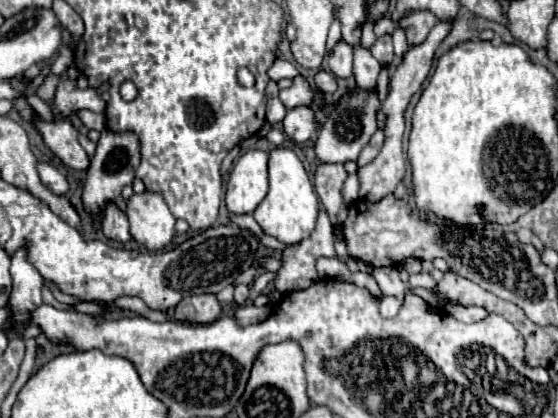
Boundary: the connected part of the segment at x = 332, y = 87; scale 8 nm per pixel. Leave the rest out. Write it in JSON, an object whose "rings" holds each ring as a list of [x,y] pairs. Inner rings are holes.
{"rings":[[[318,72],[314,76],[314,82],[316,86],[324,92],[324,94],[334,94],[338,90],[338,84],[336,84],[336,76],[330,74],[330,72]]]}

